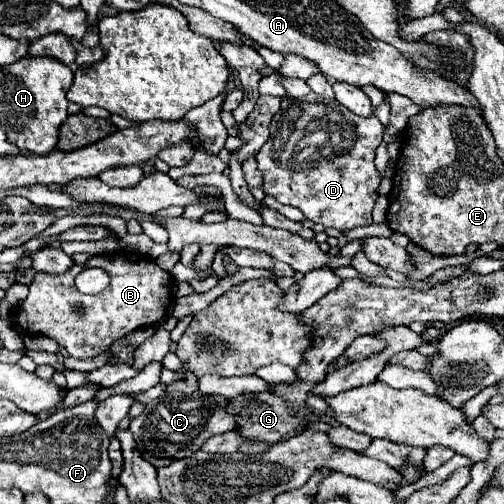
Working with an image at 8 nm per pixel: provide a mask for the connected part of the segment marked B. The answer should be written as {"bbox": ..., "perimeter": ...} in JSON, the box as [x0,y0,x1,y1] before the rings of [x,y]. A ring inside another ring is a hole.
{"bbox":[14,255,172,359],"perimeter":[[[96,255],[90,257],[86,265],[74,265],[64,275],[36,273],[28,285],[28,297],[14,313],[14,325],[30,335],[46,335],[56,339],[76,359],[94,357],[106,351],[114,341],[118,341],[118,337],[162,321],[172,303],[172,283],[172,275],[162,271],[146,255],[136,255],[136,261],[130,261],[122,255]],[[94,265],[106,269],[112,281],[102,293],[84,295],[76,289],[74,277]],[[76,303],[82,307],[80,313],[74,311]]]}

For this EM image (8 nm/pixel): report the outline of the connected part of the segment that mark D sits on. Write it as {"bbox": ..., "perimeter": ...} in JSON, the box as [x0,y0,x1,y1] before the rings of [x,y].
{"bbox":[256,93,384,231],"perimeter":[[[308,93],[302,99],[284,99],[282,109],[272,117],[270,137],[256,155],[258,169],[264,175],[264,193],[274,197],[282,205],[300,209],[306,219],[322,223],[324,227],[346,231],[358,225],[370,225],[372,207],[382,181],[380,173],[374,167],[374,155],[376,147],[382,143],[382,133],[384,127],[374,115],[358,117],[336,99],[326,99],[316,93]]]}

